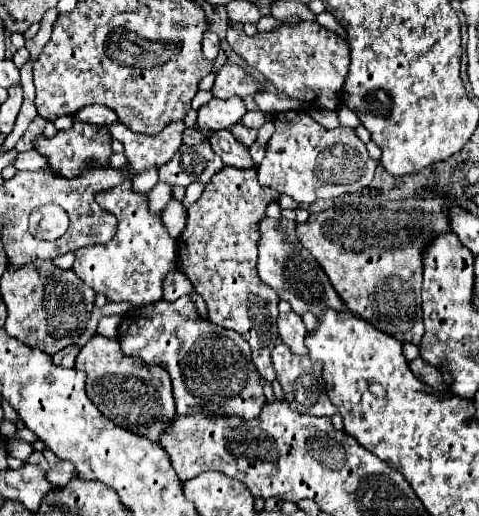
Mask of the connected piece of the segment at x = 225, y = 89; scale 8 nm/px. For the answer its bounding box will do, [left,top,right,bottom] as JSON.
[211,63,265,99]

